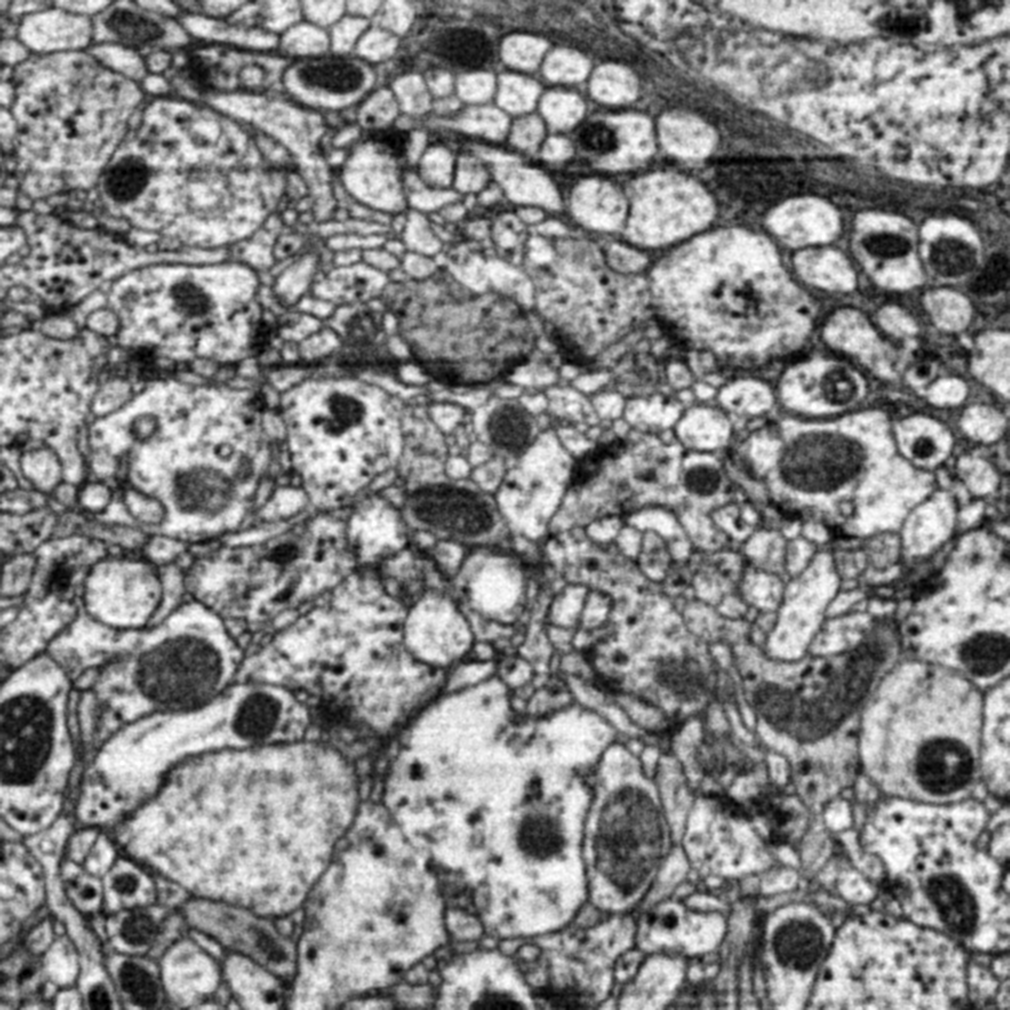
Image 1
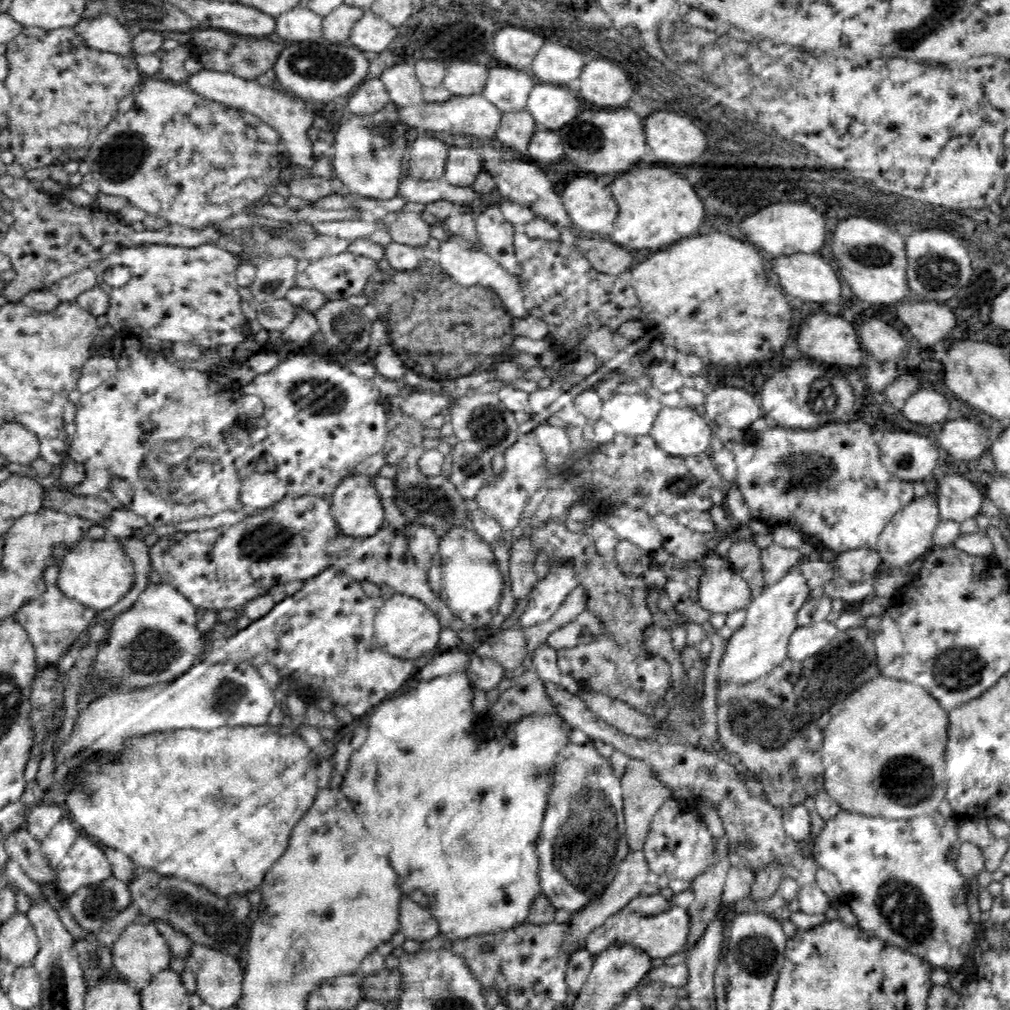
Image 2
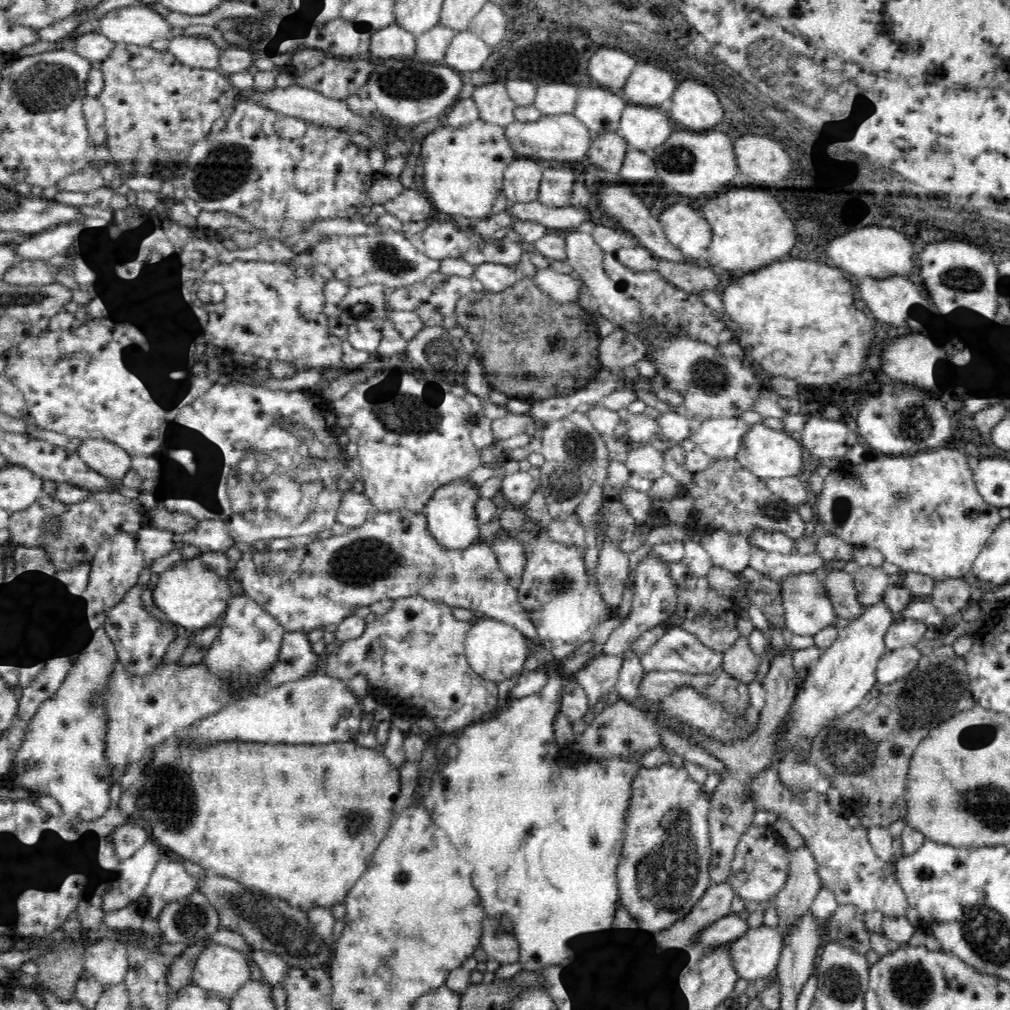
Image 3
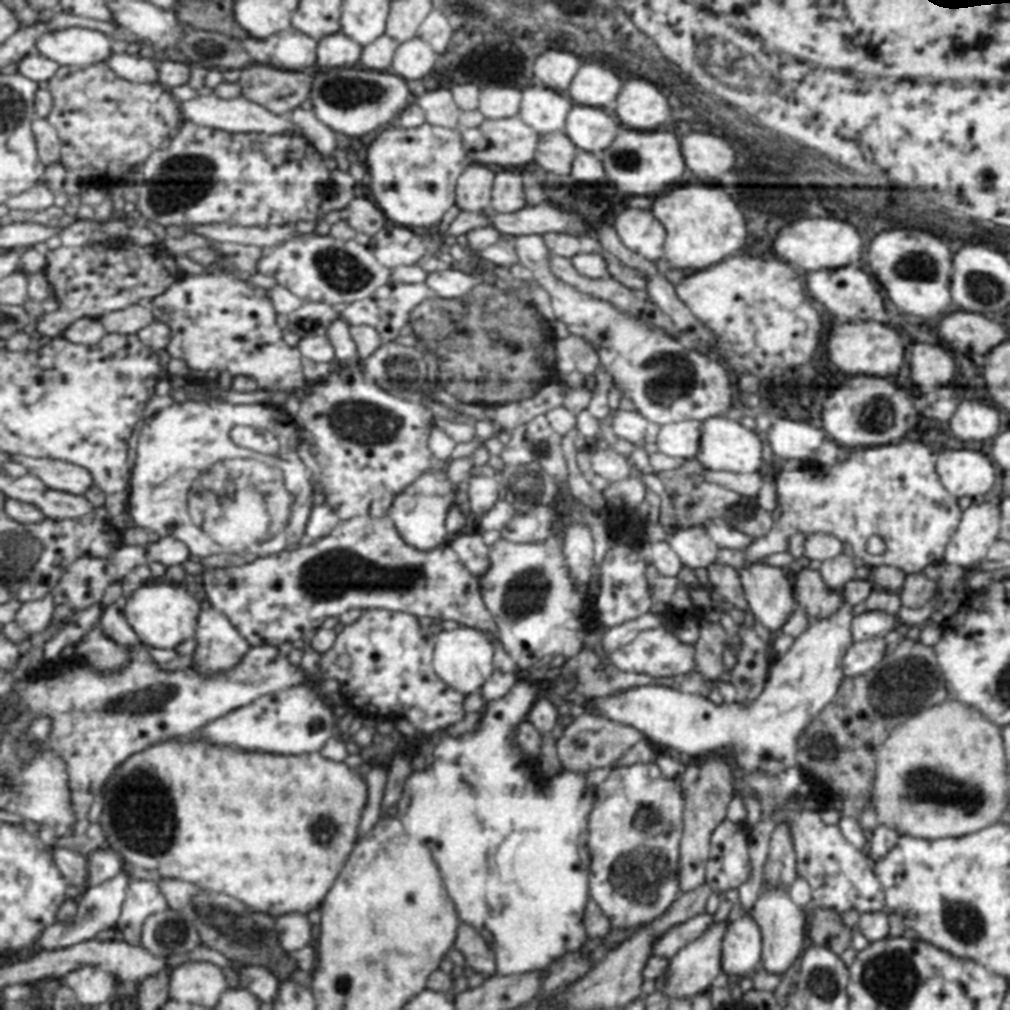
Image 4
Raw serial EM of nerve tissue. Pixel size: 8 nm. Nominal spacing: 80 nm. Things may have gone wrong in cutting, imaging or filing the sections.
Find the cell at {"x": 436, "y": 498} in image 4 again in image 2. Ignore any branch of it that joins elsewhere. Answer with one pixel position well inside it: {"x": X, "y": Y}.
{"x": 359, "y": 513}

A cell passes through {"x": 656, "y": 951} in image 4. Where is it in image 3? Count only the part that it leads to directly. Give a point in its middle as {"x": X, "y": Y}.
{"x": 732, "y": 928}

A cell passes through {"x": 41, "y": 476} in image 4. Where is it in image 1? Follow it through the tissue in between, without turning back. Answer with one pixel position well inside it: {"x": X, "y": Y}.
{"x": 42, "y": 466}

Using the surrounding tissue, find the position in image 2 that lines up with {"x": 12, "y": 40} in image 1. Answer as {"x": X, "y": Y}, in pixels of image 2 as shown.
{"x": 11, "y": 19}

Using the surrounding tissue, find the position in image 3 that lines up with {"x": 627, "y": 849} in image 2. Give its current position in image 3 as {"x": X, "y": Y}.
{"x": 714, "y": 878}

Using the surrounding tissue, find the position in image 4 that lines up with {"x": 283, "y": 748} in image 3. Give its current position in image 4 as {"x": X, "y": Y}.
{"x": 256, "y": 767}

